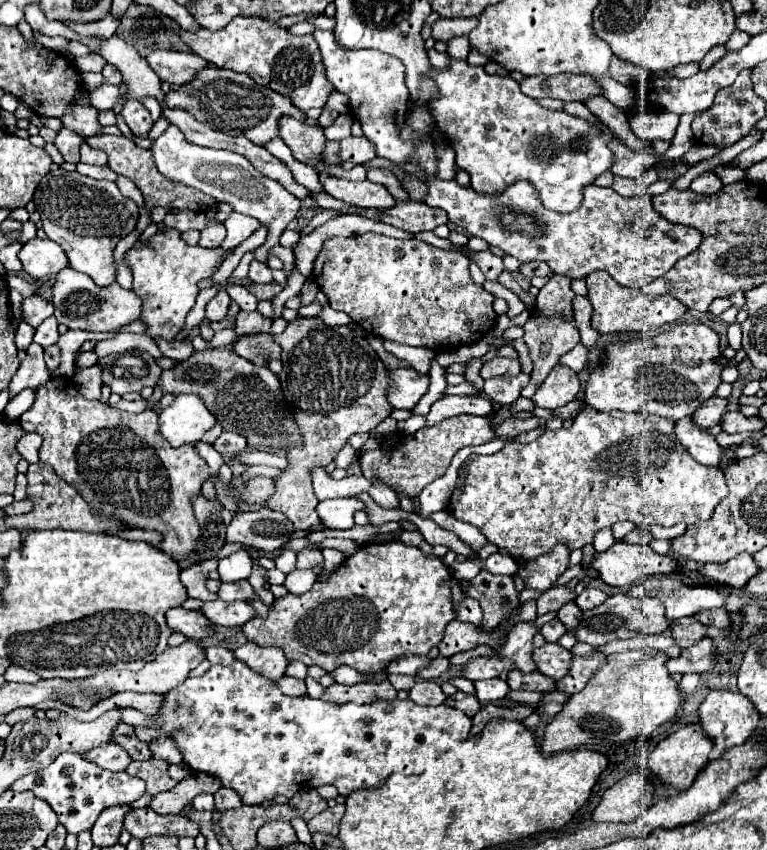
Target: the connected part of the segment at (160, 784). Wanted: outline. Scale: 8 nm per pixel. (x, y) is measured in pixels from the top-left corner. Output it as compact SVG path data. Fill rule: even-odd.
M146 760L146 762L132 762L128 766L128 774L142 778L146 782L146 792L150 796L156 796L158 792L172 790L176 782L168 776L168 762L166 760Z

